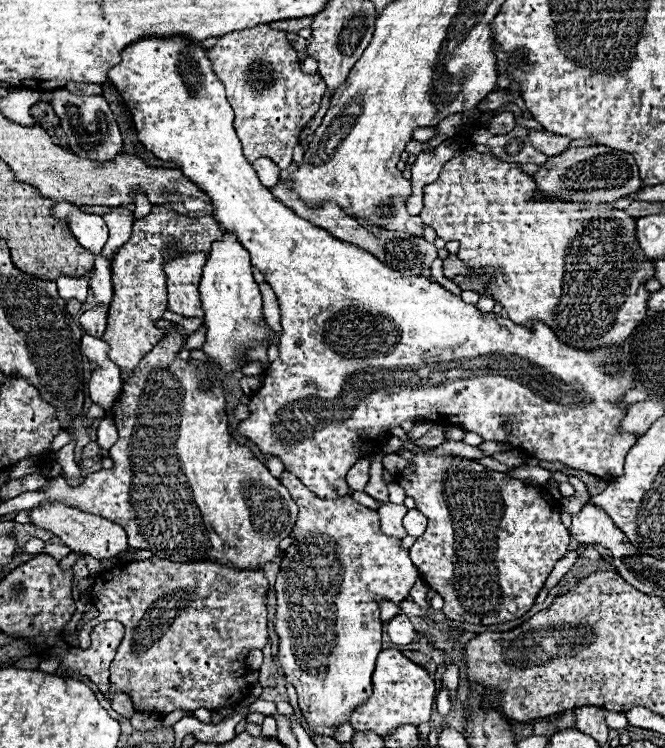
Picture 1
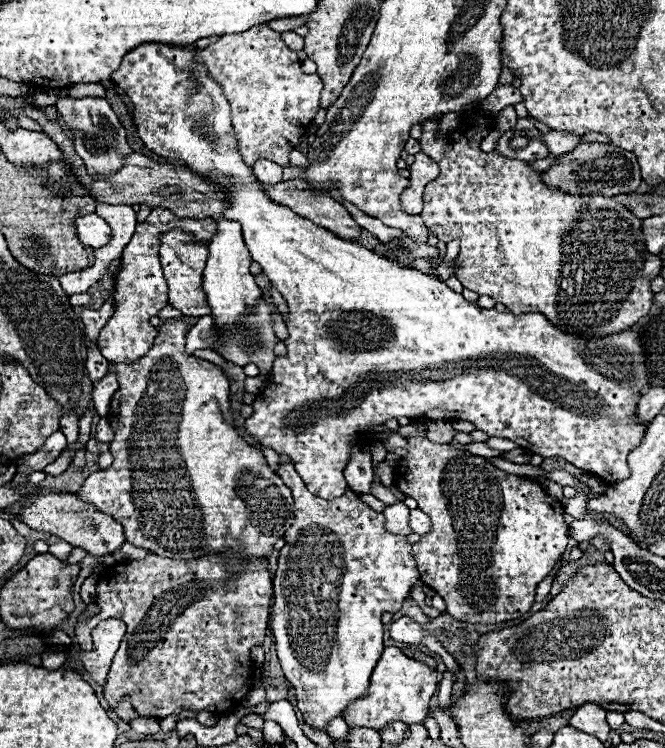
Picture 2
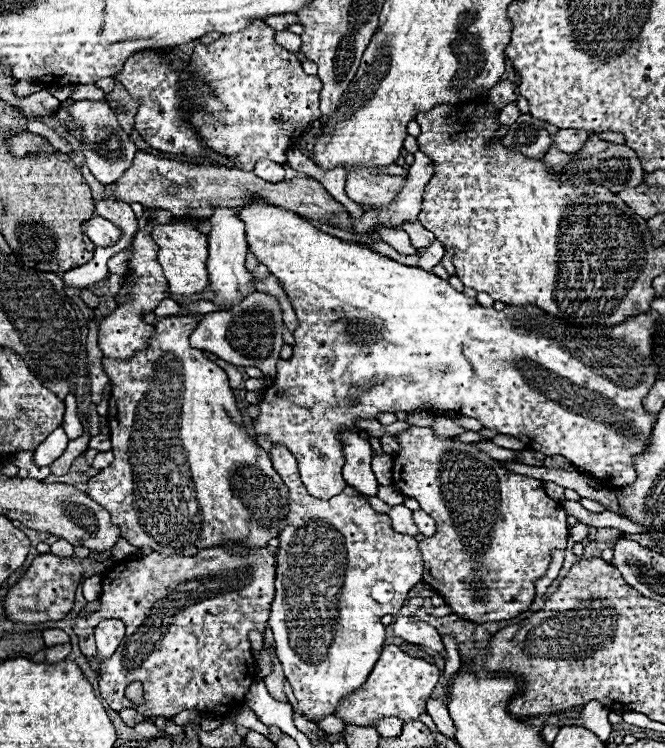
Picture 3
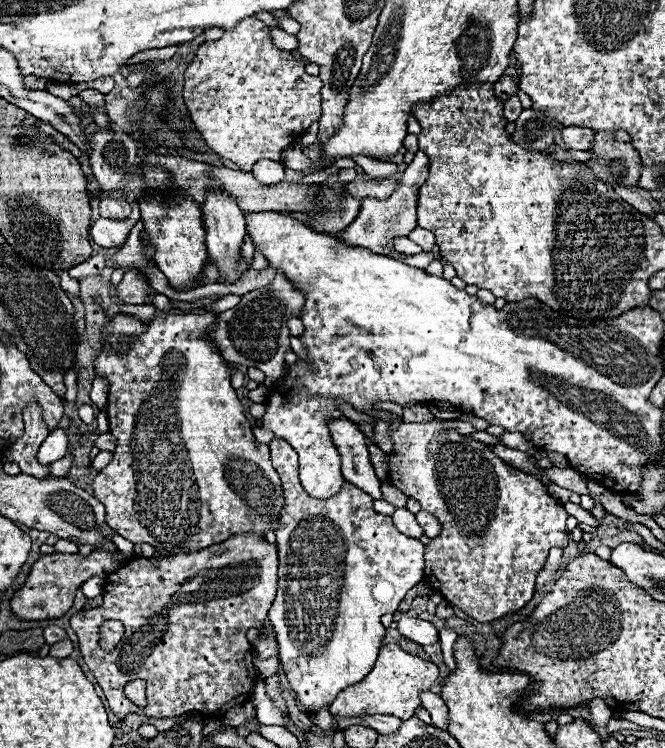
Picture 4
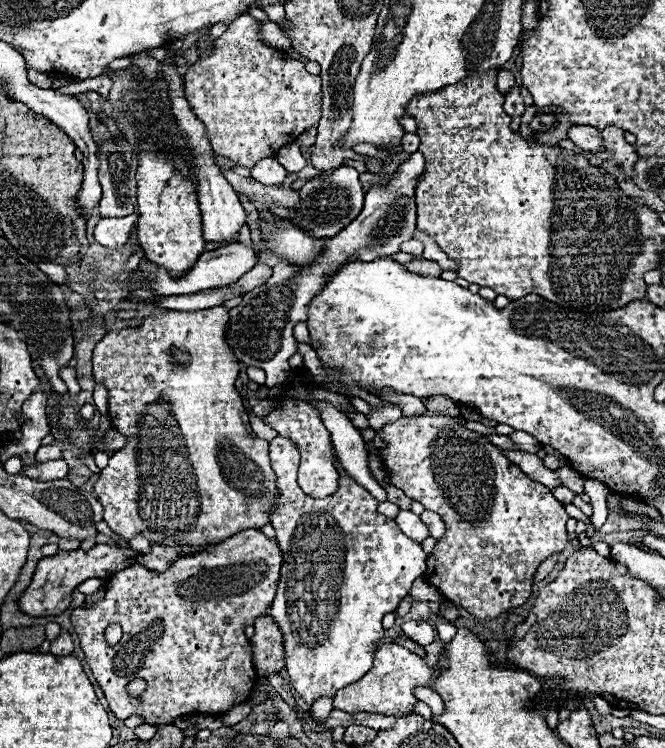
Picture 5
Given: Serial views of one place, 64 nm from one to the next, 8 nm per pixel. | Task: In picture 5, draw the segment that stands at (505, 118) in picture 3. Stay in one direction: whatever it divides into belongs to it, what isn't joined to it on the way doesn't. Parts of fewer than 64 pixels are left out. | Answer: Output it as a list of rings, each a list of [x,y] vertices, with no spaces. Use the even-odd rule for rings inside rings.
[[[516,84],[508,94],[506,94],[506,102],[504,102],[504,110],[516,118],[516,116],[522,116],[522,112],[526,110],[524,106],[524,100],[522,100],[522,94],[520,94],[520,86]]]

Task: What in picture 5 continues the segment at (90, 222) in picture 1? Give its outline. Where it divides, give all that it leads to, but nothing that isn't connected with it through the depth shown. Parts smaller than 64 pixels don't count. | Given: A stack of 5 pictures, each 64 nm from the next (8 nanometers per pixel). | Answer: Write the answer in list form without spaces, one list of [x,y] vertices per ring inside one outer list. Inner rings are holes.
[[[130,214],[124,218],[102,218],[94,228],[94,238],[106,248],[122,250],[130,238],[130,232],[136,220],[138,220],[138,214]]]

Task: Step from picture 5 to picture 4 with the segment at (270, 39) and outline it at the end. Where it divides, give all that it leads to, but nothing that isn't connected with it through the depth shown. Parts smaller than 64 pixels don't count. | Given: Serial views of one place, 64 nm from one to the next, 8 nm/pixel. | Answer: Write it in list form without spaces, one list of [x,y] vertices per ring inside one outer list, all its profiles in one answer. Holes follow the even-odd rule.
[[[270,26],[270,38],[272,38],[274,46],[278,46],[282,50],[296,50],[296,46],[298,46],[296,36],[282,32],[282,28],[278,28],[278,26]]]

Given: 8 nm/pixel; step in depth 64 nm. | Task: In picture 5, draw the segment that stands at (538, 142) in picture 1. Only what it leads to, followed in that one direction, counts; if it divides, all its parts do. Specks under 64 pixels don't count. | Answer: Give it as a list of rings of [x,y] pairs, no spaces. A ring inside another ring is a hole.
[[[574,126],[570,132],[568,132],[568,138],[584,148],[584,150],[590,150],[590,152],[602,152],[604,150],[604,142],[602,142],[602,130],[598,128],[590,128],[590,126]]]

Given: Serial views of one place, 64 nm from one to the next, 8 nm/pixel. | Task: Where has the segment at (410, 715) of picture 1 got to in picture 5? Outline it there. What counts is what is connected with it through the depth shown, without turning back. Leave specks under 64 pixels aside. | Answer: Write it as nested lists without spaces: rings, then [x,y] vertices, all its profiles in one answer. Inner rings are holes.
[[[380,644],[374,652],[374,664],[372,668],[354,684],[338,690],[334,694],[334,708],[342,712],[374,712],[384,716],[406,716],[412,712],[412,706],[416,704],[416,698],[412,690],[416,686],[430,686],[432,678],[436,676],[434,668],[426,664],[420,656],[412,654],[410,650],[398,646],[398,644]]]

